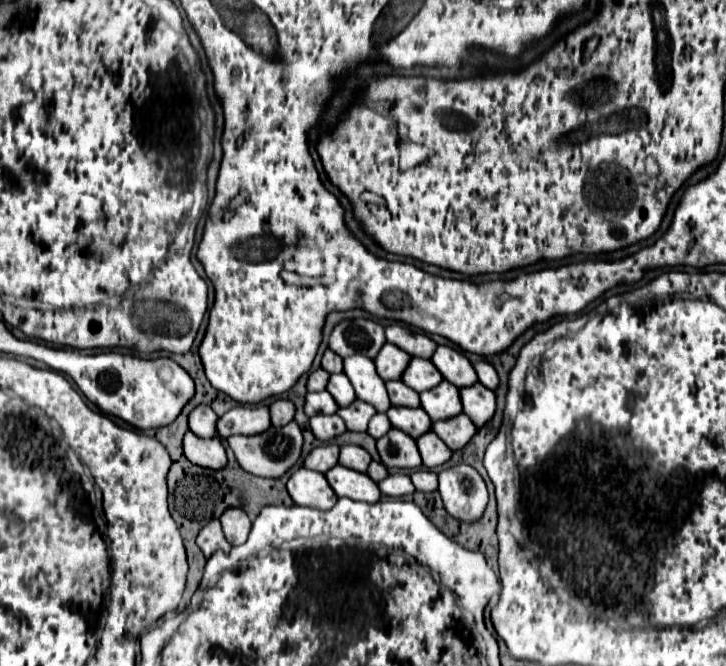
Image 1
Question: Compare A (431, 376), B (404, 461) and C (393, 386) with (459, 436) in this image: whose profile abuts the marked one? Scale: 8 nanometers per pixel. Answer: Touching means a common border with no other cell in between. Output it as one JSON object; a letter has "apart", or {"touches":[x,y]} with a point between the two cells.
{"A":"apart","B":"apart","C":"apart"}

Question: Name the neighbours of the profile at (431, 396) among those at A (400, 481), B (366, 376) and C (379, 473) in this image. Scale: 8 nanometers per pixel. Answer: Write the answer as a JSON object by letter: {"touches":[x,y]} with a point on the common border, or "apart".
{"A":"apart","B":"apart","C":"apart"}

